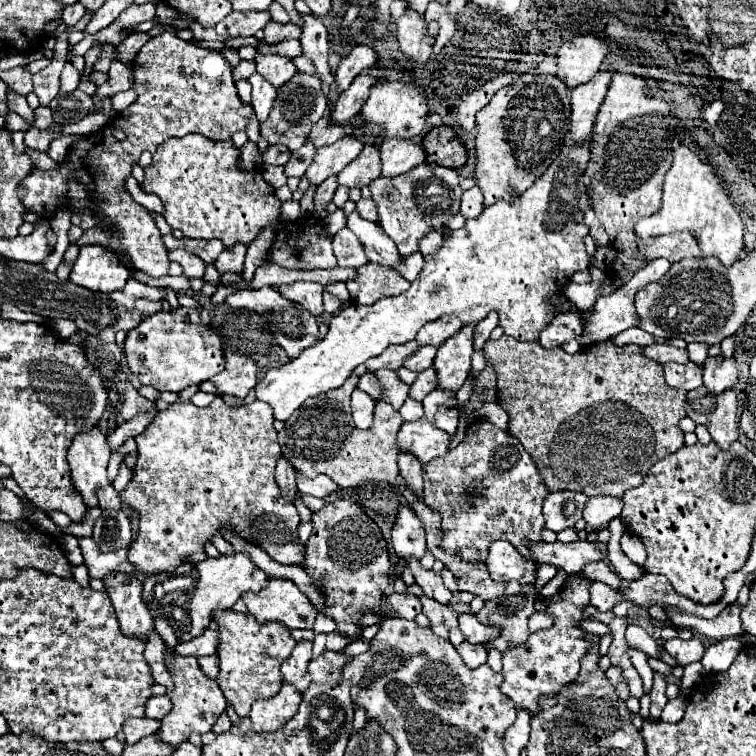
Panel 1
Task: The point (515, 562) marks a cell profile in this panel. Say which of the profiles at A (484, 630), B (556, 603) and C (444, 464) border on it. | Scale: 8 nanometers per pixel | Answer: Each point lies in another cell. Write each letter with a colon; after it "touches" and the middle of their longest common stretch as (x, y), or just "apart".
A: apart
B: apart
C: touches (513, 545)

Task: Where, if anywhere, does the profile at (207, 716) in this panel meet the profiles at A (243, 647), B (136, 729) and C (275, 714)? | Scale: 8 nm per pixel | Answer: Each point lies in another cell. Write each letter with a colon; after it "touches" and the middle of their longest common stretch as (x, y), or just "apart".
A: touches (221, 690)
B: touches (159, 728)
C: apart

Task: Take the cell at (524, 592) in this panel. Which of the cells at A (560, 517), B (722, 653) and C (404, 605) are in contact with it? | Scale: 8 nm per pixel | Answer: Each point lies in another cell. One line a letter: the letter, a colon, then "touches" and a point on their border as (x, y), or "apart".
A: apart
B: apart
C: apart

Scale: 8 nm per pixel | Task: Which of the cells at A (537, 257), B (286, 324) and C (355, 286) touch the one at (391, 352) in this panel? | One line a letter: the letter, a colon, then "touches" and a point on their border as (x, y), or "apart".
A: touches (387, 347)
B: apart
C: apart

